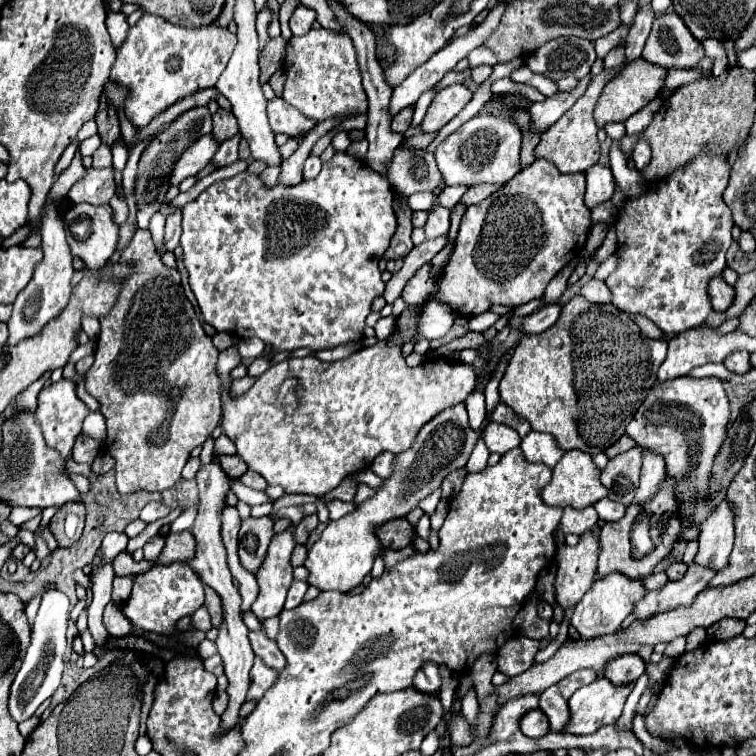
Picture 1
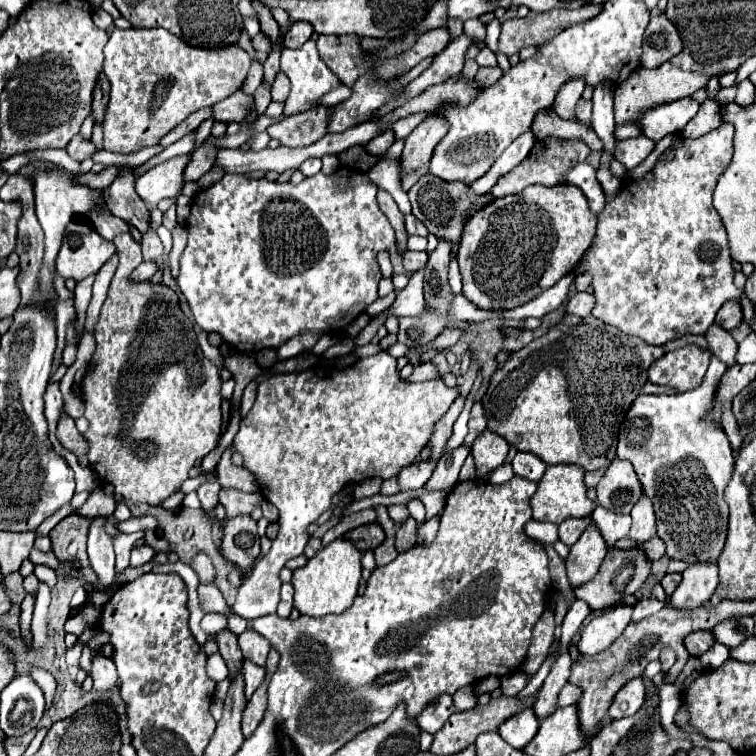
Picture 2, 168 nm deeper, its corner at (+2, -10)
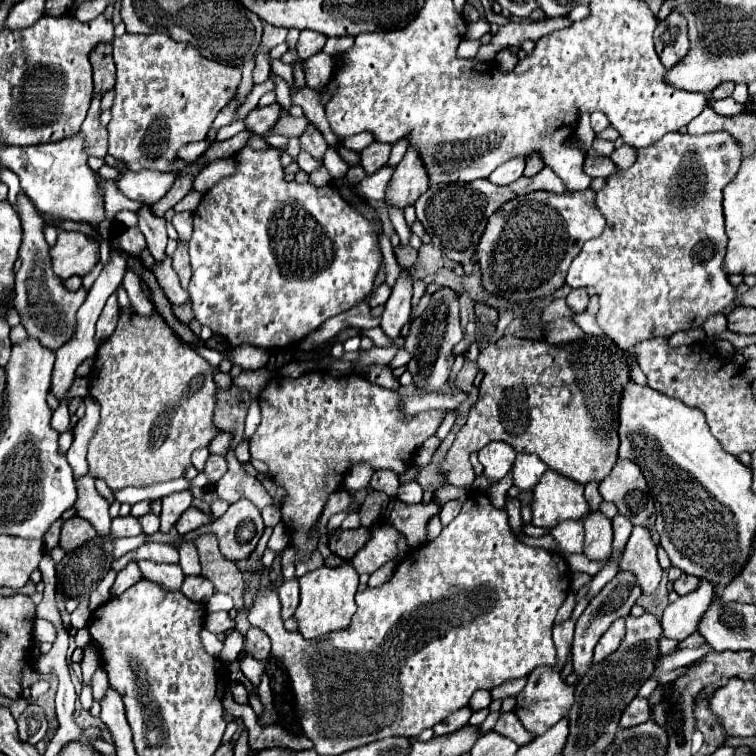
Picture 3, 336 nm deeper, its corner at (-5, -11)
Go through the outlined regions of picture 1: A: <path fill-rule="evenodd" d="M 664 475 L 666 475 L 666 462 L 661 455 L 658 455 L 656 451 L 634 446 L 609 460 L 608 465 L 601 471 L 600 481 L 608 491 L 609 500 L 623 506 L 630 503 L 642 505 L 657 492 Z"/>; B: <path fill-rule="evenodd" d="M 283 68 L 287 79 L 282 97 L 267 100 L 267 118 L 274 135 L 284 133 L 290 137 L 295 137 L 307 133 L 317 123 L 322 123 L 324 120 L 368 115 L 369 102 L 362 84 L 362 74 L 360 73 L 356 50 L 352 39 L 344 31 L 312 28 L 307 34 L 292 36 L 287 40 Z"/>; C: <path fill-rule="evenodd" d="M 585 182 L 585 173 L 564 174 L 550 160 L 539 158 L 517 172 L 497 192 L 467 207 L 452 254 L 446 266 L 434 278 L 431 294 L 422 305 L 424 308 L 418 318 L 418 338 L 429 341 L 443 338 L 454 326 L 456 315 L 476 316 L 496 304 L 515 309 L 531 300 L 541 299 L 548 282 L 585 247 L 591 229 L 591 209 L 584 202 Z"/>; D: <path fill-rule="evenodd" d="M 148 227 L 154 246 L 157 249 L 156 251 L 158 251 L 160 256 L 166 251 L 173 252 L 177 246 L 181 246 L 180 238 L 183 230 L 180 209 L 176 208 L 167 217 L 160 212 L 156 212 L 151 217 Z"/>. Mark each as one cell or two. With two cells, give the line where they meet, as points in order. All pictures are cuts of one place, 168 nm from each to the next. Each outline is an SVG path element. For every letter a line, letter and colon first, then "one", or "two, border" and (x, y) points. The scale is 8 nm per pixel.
A: two, border (644, 450), (642, 452), (639, 479), (634, 492), (633, 502)
B: two, border (280, 97), (293, 105), (301, 113), (317, 122)
C: two, border (427, 301), (434, 299), (445, 303), (457, 314)
D: two, border (167, 217), (164, 223), (162, 241), (163, 247), (166, 250)

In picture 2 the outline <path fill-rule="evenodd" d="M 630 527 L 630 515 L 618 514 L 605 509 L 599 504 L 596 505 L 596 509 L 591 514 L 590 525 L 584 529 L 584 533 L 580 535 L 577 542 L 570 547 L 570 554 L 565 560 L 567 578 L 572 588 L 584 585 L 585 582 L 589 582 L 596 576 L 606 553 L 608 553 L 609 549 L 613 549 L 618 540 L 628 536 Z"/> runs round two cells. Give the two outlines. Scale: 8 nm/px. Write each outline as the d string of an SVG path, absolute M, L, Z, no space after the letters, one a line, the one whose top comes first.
M599 504L592 511L591 521L600 529L608 549L613 549L618 540L627 537L631 527L630 515L612 512Z
M591 521L577 542L570 547L570 554L565 560L567 578L571 587L577 588L592 580L600 570L608 551L600 529L594 521Z

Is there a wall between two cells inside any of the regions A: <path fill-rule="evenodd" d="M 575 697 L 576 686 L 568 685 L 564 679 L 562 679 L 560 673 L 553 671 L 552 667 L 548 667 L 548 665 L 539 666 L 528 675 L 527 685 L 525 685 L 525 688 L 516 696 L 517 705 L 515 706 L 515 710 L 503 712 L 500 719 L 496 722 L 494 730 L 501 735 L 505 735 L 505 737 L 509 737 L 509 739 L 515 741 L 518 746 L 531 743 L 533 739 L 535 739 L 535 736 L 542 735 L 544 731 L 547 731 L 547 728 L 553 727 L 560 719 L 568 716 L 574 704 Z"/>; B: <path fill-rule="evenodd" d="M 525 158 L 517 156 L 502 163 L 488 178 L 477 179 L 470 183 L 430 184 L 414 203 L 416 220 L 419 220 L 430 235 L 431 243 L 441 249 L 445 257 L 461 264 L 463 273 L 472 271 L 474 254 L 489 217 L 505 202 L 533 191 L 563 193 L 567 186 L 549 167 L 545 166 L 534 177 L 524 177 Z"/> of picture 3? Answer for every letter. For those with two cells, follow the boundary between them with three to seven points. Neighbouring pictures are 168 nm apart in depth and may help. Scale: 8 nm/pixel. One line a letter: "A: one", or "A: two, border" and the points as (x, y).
A: two, border (514, 711), (518, 719), (536, 735)
B: two, border (522, 176), (519, 176), (509, 184), (503, 185), (494, 184), (488, 177)

